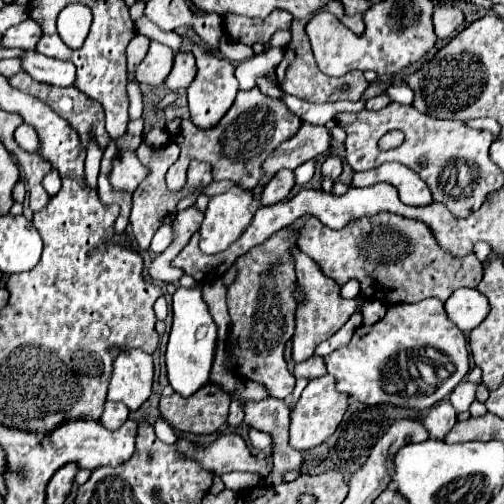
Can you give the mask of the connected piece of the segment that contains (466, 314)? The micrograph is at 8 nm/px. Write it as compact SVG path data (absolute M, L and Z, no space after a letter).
M457 289L447 301L445 301L447 317L463 331L475 329L489 313L489 303L483 293L477 289Z

